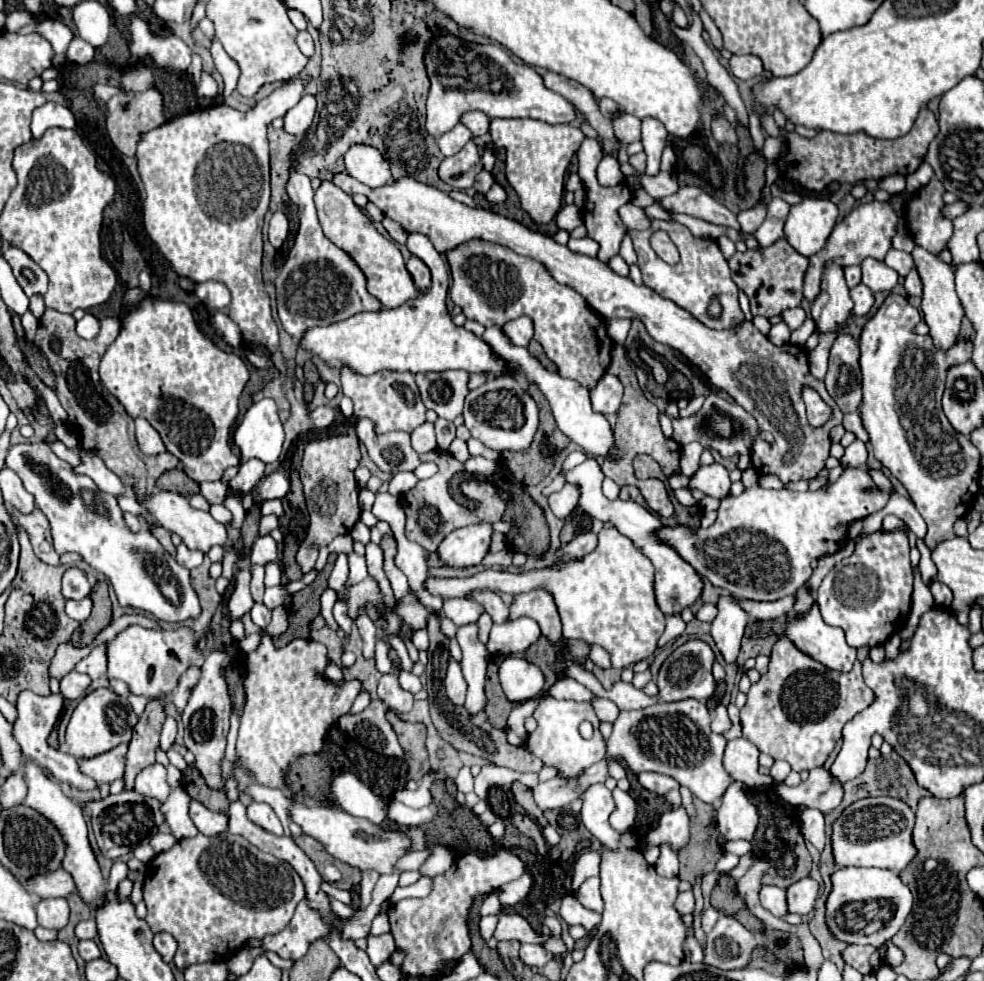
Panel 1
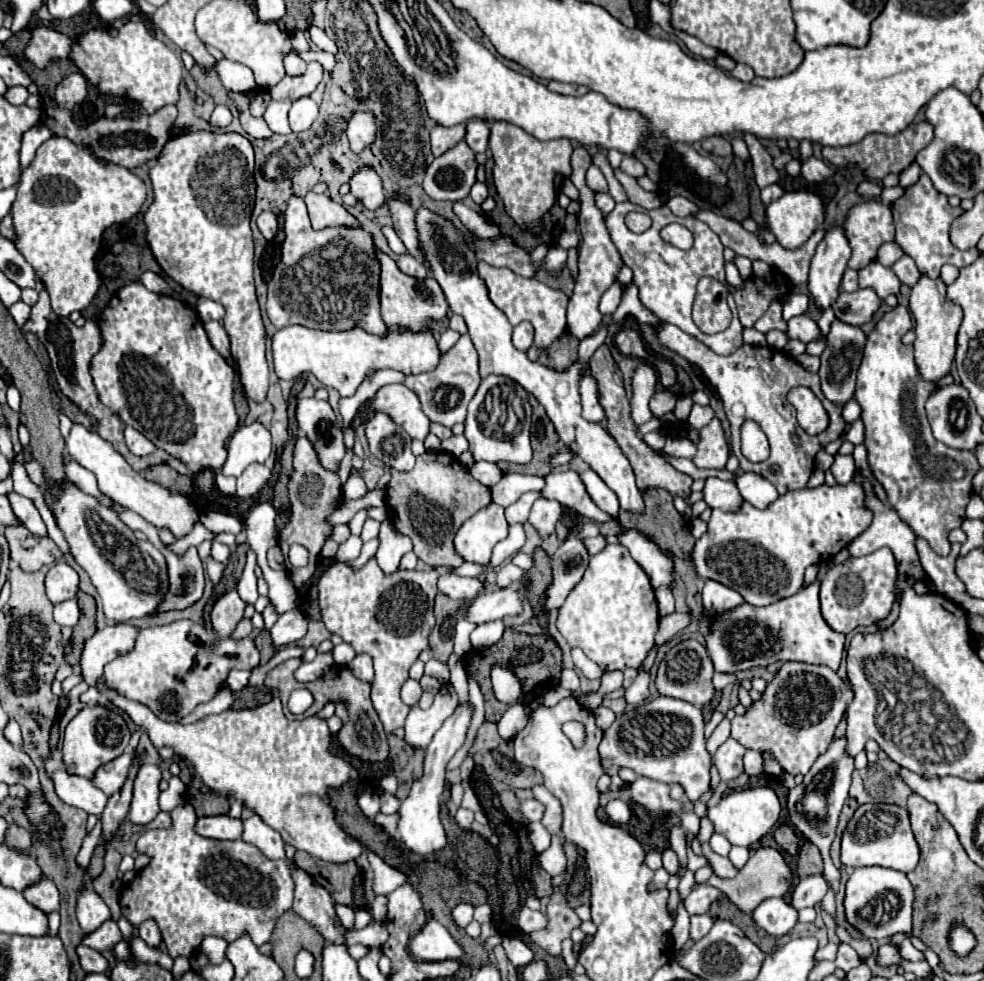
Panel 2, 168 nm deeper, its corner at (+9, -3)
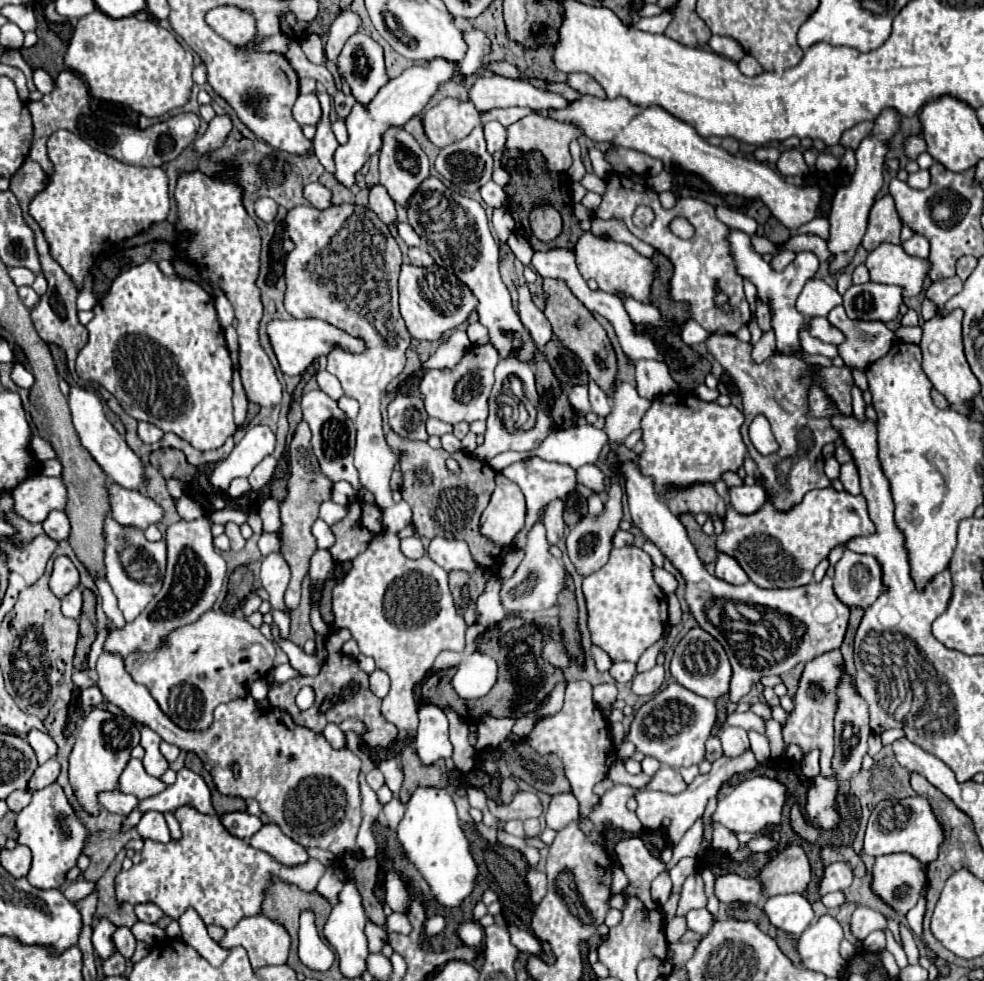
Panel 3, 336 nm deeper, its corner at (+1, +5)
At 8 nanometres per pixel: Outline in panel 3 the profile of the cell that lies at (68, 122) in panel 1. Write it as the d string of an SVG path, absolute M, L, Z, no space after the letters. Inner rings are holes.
M24 267L10 269L10 277L12 277L12 281L14 281L16 287L24 287L24 285L32 285L34 283L34 273L30 273Z

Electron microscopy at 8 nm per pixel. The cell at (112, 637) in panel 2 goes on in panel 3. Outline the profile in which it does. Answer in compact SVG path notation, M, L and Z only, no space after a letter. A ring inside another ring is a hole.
M204 517L190 523L188 521L172 523L166 529L164 539L168 543L168 569L166 569L164 585L160 593L148 603L148 607L134 621L124 623L124 627L108 629L108 635L104 641L106 653L126 657L134 651L158 649L162 637L166 637L170 629L196 621L202 613L206 613L214 605L220 593L222 581L226 577L226 563L212 545L210 523Z

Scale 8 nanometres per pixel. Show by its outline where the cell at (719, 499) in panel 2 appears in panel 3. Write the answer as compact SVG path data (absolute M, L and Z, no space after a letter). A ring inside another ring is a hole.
M740 485L740 487L728 487L728 495L730 495L730 503L738 513L750 515L756 513L762 503L768 499L766 491L758 485Z

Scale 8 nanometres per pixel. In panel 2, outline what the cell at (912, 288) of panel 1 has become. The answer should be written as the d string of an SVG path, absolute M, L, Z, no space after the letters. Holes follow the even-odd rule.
M902 255L894 265L892 265L894 273L898 275L898 279L904 283L904 285L916 285L916 281L922 277L914 259L910 255Z

